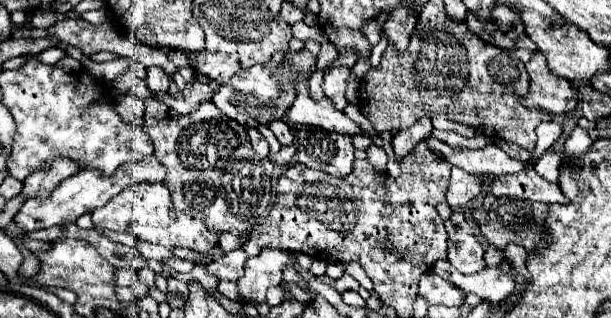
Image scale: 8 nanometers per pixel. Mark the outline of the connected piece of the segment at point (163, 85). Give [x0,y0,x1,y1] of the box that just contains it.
[147,66,169,92]

